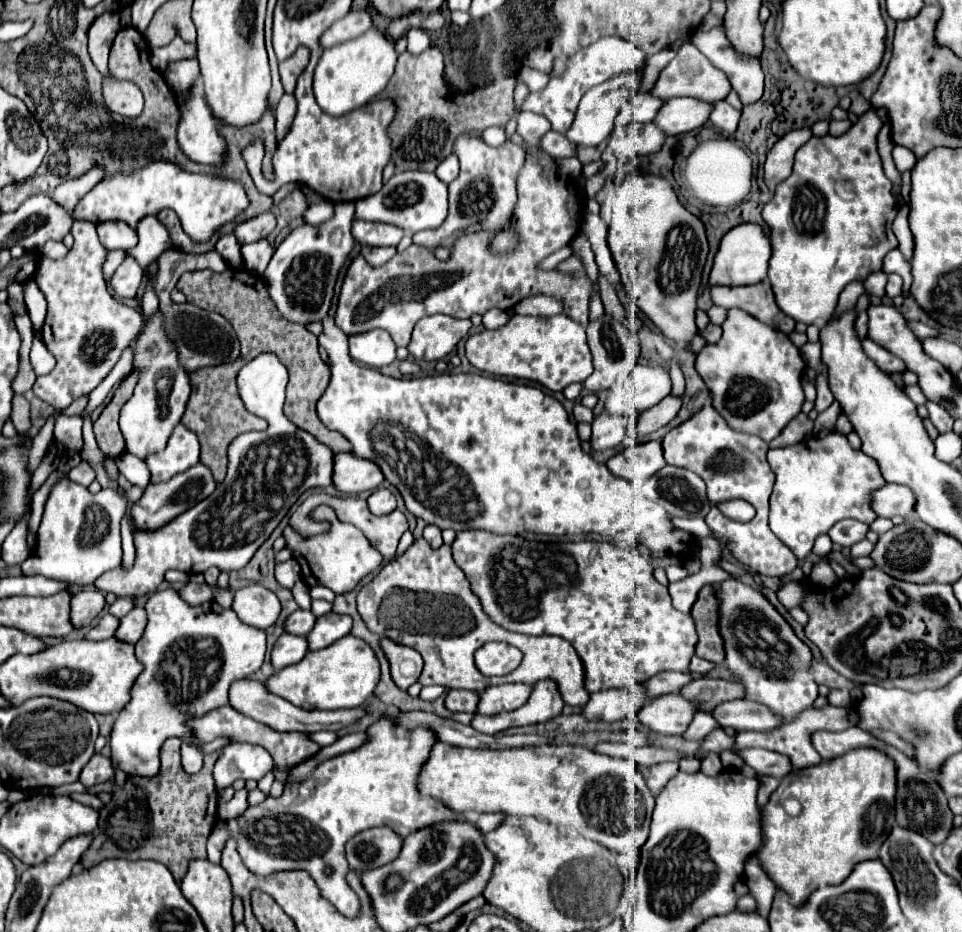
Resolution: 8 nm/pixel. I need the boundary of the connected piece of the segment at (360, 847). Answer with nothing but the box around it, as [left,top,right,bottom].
[346,826,402,872]

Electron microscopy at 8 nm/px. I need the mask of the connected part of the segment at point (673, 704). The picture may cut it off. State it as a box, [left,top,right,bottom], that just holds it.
[630,694,694,734]

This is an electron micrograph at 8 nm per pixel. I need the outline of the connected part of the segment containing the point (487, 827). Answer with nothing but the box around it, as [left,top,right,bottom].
[478,812,506,834]

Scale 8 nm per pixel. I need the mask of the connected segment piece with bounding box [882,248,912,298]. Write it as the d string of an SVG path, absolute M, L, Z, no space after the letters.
M898 248L890 250L890 252L884 256L884 260L882 260L882 270L884 270L886 274L890 274L890 272L896 272L896 274L900 274L900 276L904 278L902 296L904 296L904 298L906 298L906 296L910 296L912 274L910 274L910 266L908 266L908 262L904 260L904 256L902 256L902 252L900 252Z

